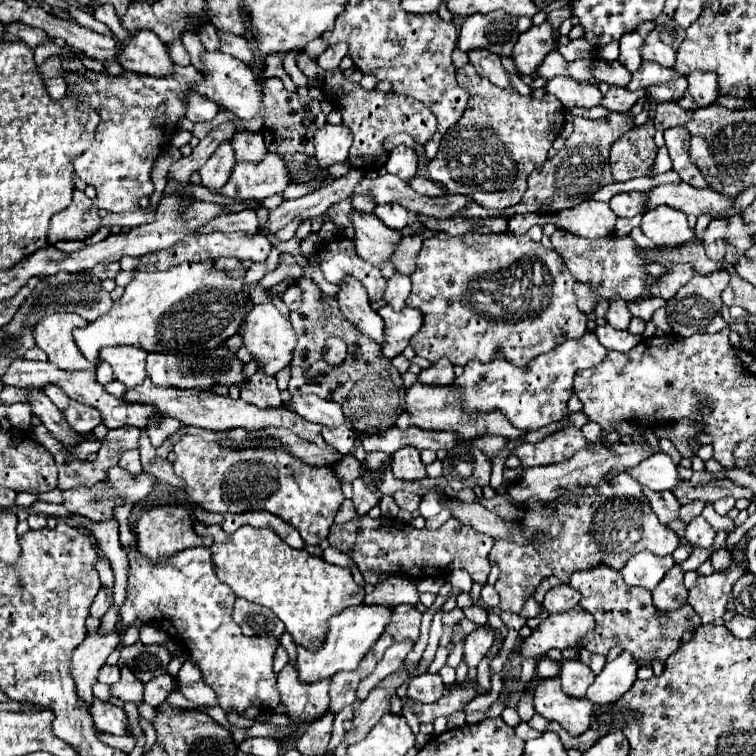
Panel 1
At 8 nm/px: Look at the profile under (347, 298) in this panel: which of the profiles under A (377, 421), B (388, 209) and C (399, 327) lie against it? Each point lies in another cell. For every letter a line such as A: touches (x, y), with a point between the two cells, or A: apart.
A: touches (362, 331)
B: apart
C: touches (383, 325)

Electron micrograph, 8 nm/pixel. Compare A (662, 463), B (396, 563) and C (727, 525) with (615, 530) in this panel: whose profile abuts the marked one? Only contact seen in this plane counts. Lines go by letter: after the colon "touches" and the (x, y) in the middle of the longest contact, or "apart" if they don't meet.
A: touches (634, 478)
B: touches (490, 551)
C: apart

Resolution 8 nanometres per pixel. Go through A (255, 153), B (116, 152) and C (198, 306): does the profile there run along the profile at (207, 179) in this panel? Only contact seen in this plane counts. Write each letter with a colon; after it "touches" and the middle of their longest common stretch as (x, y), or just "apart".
A: touches (233, 151)
B: apart
C: apart

